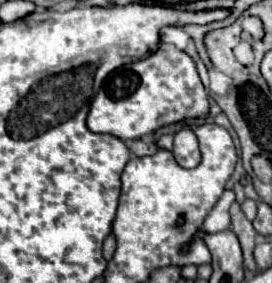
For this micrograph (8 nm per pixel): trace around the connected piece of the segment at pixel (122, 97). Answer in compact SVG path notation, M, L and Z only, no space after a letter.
M159 44L147 58L121 66L105 78L91 102L87 126L93 132L113 134L121 140L137 140L165 124L205 118L207 114L209 96L201 84L195 62L173 44Z

